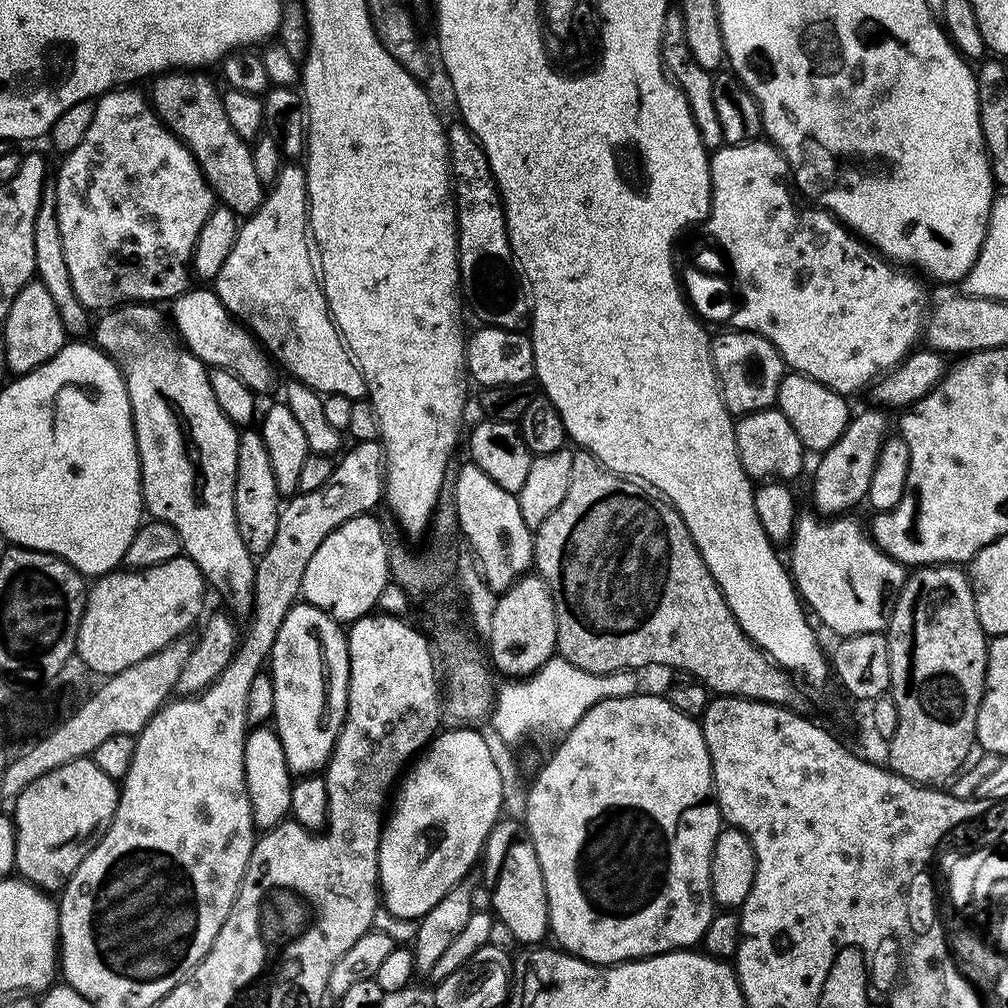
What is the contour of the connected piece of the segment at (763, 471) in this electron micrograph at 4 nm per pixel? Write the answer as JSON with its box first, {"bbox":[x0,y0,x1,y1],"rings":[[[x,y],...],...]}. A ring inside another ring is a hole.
{"bbox":[735,406,806,482],"rings":[[[773,406],[761,412],[749,412],[735,421],[736,449],[744,472],[749,478],[775,478],[780,482],[792,482],[792,479],[804,468],[806,450],[794,434],[794,426],[786,422],[786,414]]]}

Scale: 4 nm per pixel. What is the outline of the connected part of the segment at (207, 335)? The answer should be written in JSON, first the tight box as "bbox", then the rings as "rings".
{"bbox":[171,288,277,394],"rings":[[[204,288],[192,291],[188,290],[184,295],[177,296],[171,305],[172,316],[176,319],[174,328],[184,347],[193,356],[204,361],[205,365],[230,370],[251,392],[263,394],[270,391],[276,380],[277,369],[269,353],[243,323],[237,322],[232,313],[224,309],[215,291],[208,289],[207,292]]]}

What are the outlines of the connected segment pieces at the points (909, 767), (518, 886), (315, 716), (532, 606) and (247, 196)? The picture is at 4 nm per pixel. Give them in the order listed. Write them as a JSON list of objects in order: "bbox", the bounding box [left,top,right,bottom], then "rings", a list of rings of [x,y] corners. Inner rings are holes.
[{"bbox":[886,564,989,786],"rings":[[[933,564],[917,567],[913,572],[916,573],[905,579],[896,597],[886,629],[892,674],[890,695],[898,706],[898,730],[887,741],[886,764],[916,784],[940,786],[951,781],[969,763],[968,755],[977,747],[976,723],[986,682],[989,637],[978,622],[974,594],[963,567]]]},{"bbox":[491,840,549,942],"rings":[[[516,840],[504,852],[504,861],[500,864],[500,873],[496,876],[496,885],[492,888],[491,911],[495,919],[508,927],[508,932],[516,940],[540,942],[549,935],[548,899],[546,886],[542,878],[542,866],[536,857],[531,840]]]},{"bbox":[268,602,349,776],"rings":[[[297,602],[292,605],[279,626],[272,651],[269,652],[268,668],[274,682],[274,731],[282,742],[289,772],[294,776],[321,773],[328,765],[341,727],[345,722],[349,694],[349,648],[343,627],[313,604]]]},{"bbox":[486,573,557,678],"rings":[[[527,573],[497,597],[491,635],[486,641],[490,650],[489,661],[493,669],[506,678],[527,678],[553,659],[557,651],[556,640],[557,620],[552,595],[542,576]]]},{"bbox":[150,70,266,218],"rings":[[[173,70],[151,81],[150,103],[156,115],[184,145],[192,151],[215,199],[223,207],[247,218],[257,212],[265,198],[266,186],[254,170],[254,158],[249,141],[234,134],[234,126],[226,118],[221,89],[216,89],[206,77],[192,70]]]}]

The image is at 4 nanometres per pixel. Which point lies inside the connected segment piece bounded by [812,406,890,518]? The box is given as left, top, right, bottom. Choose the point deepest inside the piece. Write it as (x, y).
(841, 479)

